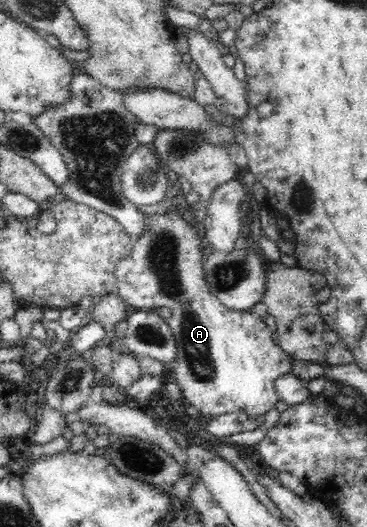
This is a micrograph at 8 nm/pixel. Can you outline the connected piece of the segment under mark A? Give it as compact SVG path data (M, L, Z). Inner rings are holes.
M170 205L170 215L160 217L158 213L150 215L148 233L137 235L138 243L128 257L116 263L116 283L114 293L128 307L140 310L140 307L162 306L172 311L167 324L175 338L176 359L169 369L169 378L176 382L182 393L200 413L200 416L216 417L224 413L239 412L244 418L264 415L276 407L279 397L275 390L275 381L280 376L291 373L294 359L272 340L272 331L266 326L264 318L248 310L233 310L222 305L215 293L209 288L207 274L204 273L204 255L200 253L198 231L180 217L176 205Z

